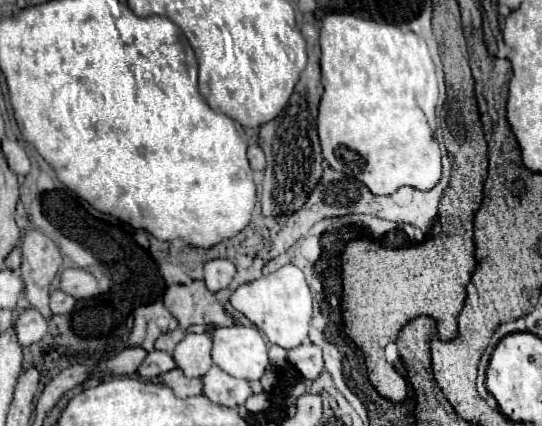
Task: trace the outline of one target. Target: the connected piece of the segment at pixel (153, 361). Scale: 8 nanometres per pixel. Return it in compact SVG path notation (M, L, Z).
M154 349L154 351L150 351L146 355L146 359L142 361L142 365L138 367L138 373L140 373L140 377L150 379L150 377L156 377L160 373L166 373L166 371L170 371L174 367L176 367L176 363L174 363L174 359L172 359L170 353L164 353L164 351L156 351Z

